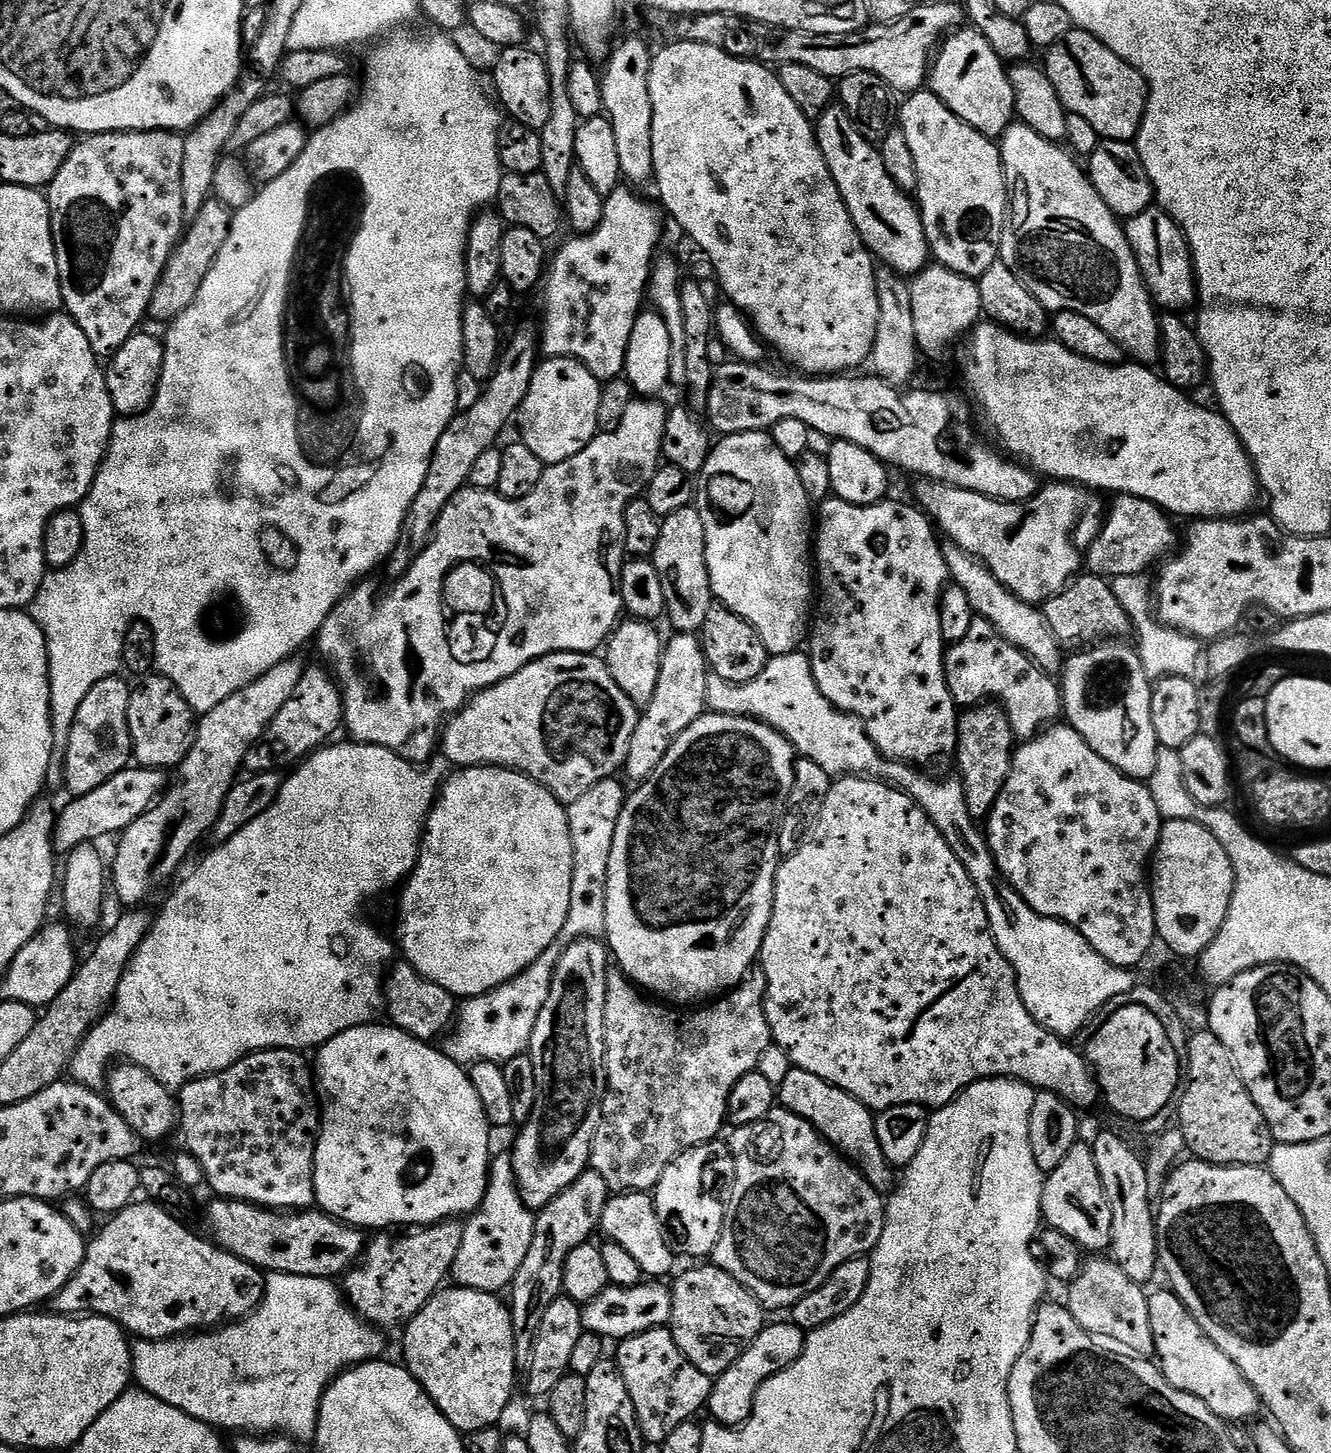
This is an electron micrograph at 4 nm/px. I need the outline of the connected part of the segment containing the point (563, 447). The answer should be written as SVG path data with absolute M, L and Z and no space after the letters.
M561 356L541 359L518 413L519 439L542 458L545 466L574 458L598 434L601 387L601 381L585 364Z

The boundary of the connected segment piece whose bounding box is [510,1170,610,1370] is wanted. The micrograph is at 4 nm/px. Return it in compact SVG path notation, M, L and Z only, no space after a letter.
M589 1170L574 1178L574 1182L570 1182L570 1186L566 1186L566 1190L558 1194L558 1198L536 1212L530 1251L522 1261L522 1266L518 1266L518 1274L514 1274L510 1285L517 1369L526 1370L530 1366L538 1326L542 1326L542 1318L550 1302L557 1300L564 1292L564 1271L566 1258L570 1258L570 1250L578 1250L578 1246L589 1243L593 1239L592 1235L597 1235L602 1210L606 1210L609 1199L610 1190L602 1179L602 1174Z

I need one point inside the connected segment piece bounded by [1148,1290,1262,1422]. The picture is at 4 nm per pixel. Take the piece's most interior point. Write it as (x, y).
(1187, 1357)

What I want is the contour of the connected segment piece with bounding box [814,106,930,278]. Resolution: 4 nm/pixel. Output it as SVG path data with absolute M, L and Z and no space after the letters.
M839 106L825 108L814 127L822 158L846 202L852 225L869 252L883 267L891 268L905 278L921 272L929 263L930 249L924 224L920 220L920 209L917 201L909 193L903 192L886 174L879 147L858 134L848 115Z

